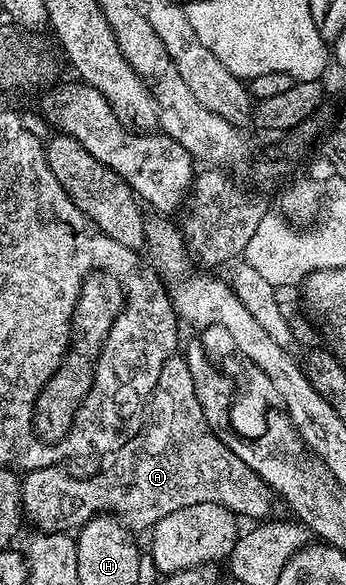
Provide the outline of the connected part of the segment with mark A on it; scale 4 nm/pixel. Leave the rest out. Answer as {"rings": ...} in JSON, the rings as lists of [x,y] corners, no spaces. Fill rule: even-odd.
{"rings":[[[173,357],[162,365],[162,373],[158,373],[156,387],[146,408],[143,427],[126,445],[122,445],[111,456],[109,467],[101,469],[97,475],[89,479],[79,479],[76,475],[64,471],[63,466],[43,467],[37,471],[29,471],[22,479],[22,505],[24,518],[36,526],[40,533],[49,531],[75,532],[97,515],[111,513],[129,528],[145,527],[151,529],[162,517],[166,517],[184,506],[196,505],[198,502],[214,502],[236,513],[248,521],[264,521],[273,514],[272,499],[274,492],[263,479],[229,449],[223,438],[215,435],[206,425],[206,417],[202,413],[202,405],[198,405],[198,393],[194,393],[194,377],[188,368],[188,360],[184,357]]]}

